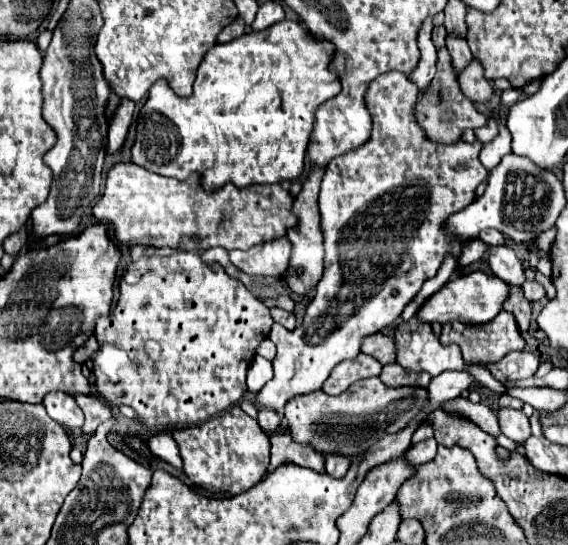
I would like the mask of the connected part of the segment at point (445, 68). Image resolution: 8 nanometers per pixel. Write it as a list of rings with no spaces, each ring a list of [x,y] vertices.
[[[439,49],[437,73],[431,79],[431,83],[427,85],[427,89],[419,91],[415,115],[417,115],[417,123],[425,131],[427,139],[433,143],[441,143],[441,145],[453,145],[453,143],[461,141],[461,135],[465,129],[479,129],[487,123],[487,117],[475,109],[473,101],[463,97],[463,93],[457,85],[457,75],[451,69],[451,57],[449,57],[447,49]]]

